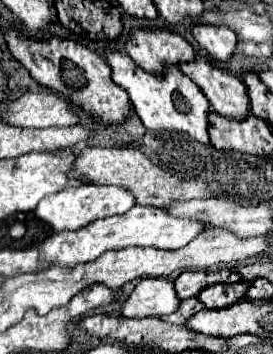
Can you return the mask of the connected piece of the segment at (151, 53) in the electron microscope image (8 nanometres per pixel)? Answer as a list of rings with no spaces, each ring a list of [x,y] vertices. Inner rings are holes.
[[[133,29],[127,41],[127,53],[141,69],[153,75],[163,75],[165,67],[195,61],[191,43],[165,29]]]

